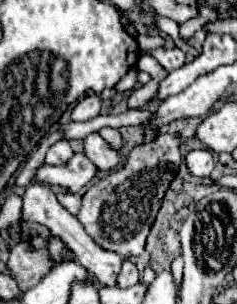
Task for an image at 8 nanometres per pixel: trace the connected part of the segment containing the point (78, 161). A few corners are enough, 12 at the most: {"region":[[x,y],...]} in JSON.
{"region":[[78,152],[62,166],[40,166],[42,184],[80,192],[98,168]]}

